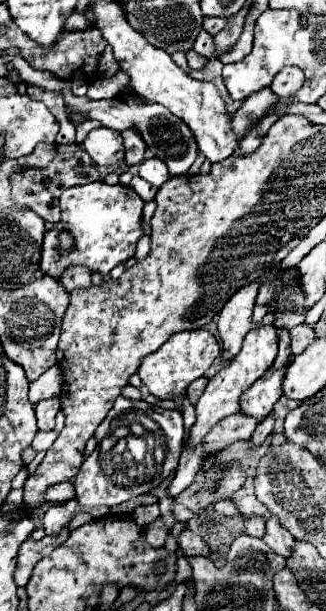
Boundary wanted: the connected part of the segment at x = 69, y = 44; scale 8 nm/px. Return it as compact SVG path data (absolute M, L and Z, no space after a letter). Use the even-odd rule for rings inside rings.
M89 25L83 31L63 31L59 35L59 41L55 41L55 45L51 47L41 47L35 41L29 41L29 47L19 47L21 55L27 59L27 63L33 69L43 69L43 71L51 71L51 73L95 73L97 65L99 65L99 55L103 53L107 41L103 39L101 31L93 25Z

